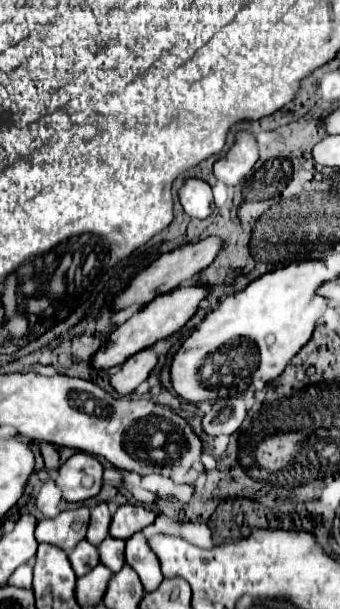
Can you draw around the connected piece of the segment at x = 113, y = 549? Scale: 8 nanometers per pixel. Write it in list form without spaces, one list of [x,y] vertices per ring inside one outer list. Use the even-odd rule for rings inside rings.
[[[107,536],[99,546],[99,556],[101,556],[101,564],[109,566],[113,572],[119,572],[125,564],[125,542]]]

